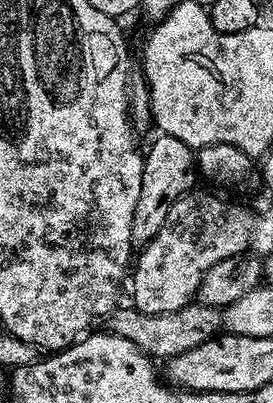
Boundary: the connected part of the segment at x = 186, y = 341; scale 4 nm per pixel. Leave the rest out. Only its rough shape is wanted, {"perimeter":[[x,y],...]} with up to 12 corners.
{"perimeter":[[117,307],[107,331],[166,362],[213,339],[221,309]]}

